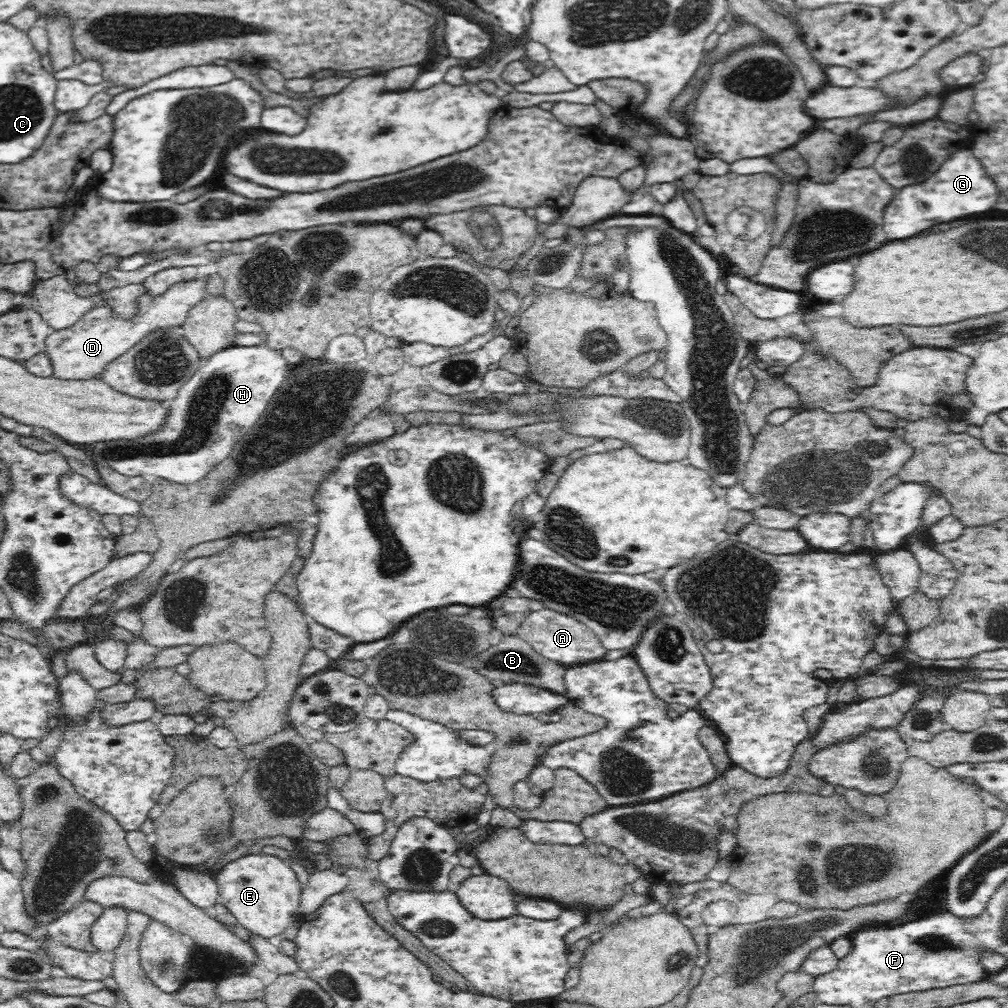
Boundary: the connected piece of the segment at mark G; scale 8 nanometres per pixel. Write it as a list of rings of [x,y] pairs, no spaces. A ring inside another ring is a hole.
[[[960,146],[944,162],[940,162],[940,168],[936,172],[930,173],[924,180],[895,190],[893,200],[883,209],[881,225],[890,240],[900,240],[940,222],[986,212],[994,206],[998,197],[994,183],[986,179],[982,165],[974,159],[970,149]]]

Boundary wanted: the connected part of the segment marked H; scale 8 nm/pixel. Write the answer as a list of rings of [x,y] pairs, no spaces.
[[[264,344],[259,347],[230,347],[215,352],[198,364],[196,372],[176,390],[176,396],[166,404],[166,416],[156,430],[138,438],[96,442],[92,446],[91,460],[96,466],[110,466],[125,476],[164,478],[178,485],[200,482],[214,471],[218,463],[230,456],[234,444],[256,424],[262,410],[268,406],[270,396],[276,392],[290,368],[279,351],[270,350]]]

